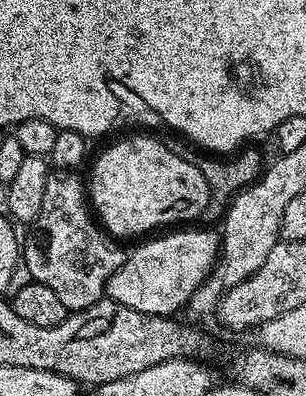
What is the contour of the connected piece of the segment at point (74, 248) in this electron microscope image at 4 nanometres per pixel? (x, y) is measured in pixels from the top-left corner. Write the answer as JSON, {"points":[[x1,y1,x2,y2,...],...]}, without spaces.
{"points":[[59,172,48,177,41,212,30,227,31,235,25,238,21,246,21,262,24,267,27,265,27,270,31,273,28,275,34,281,45,284,45,288,52,290,60,298,61,304,65,304,68,312,89,308,105,297,109,280,113,272,121,268,125,257,125,250,118,246,120,243,114,237,109,236,93,217,93,210,89,205,88,187,84,179,82,182,78,178,79,176,75,172]]}

